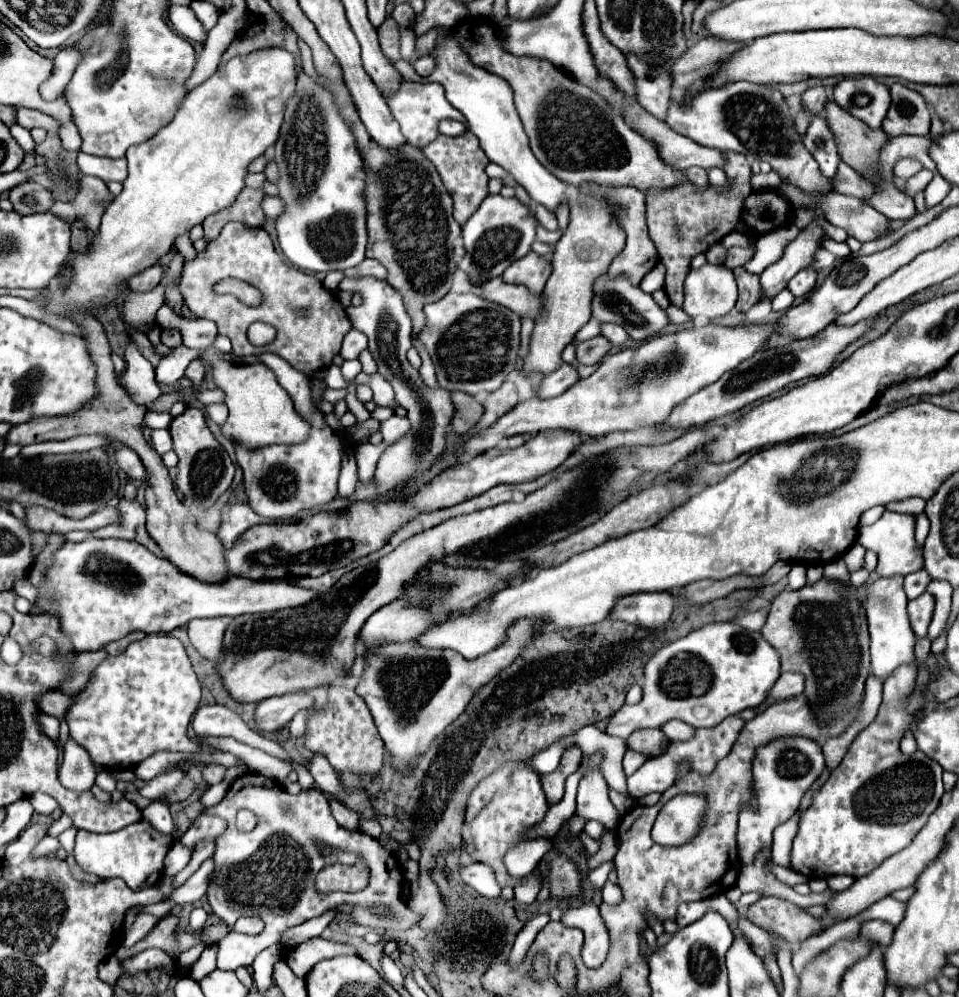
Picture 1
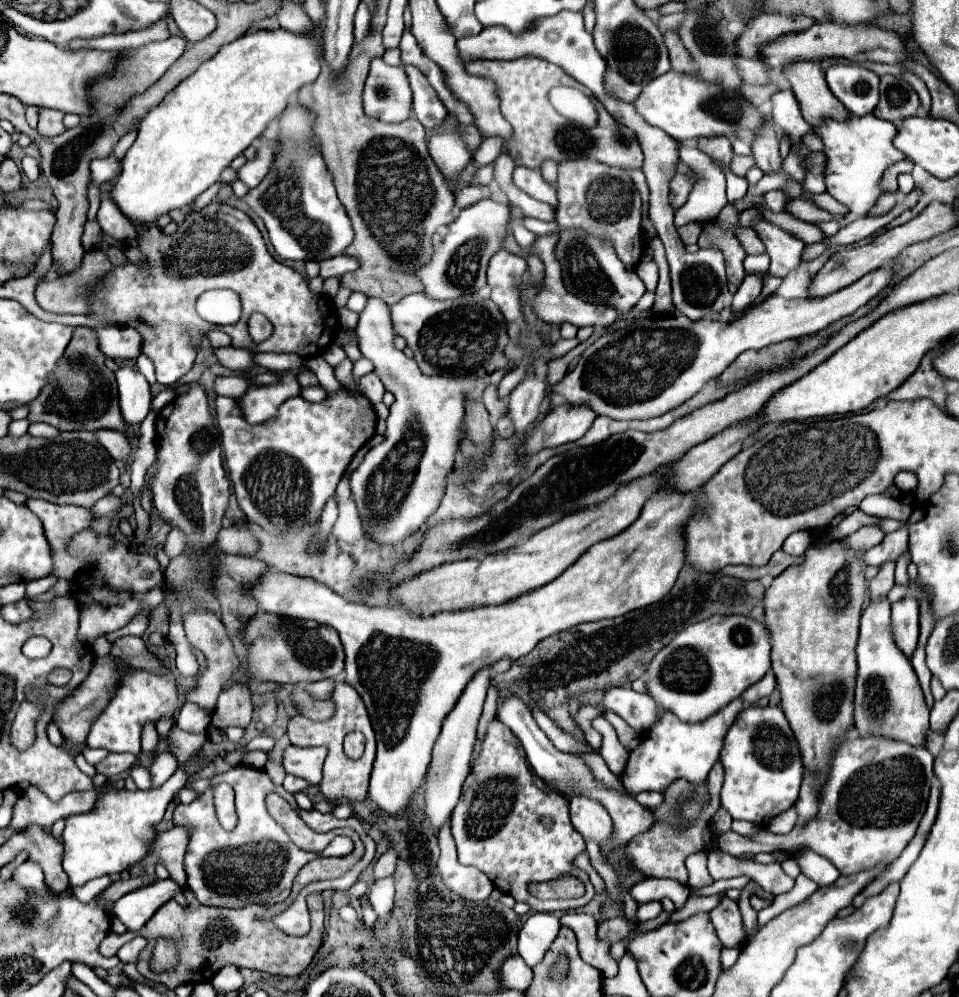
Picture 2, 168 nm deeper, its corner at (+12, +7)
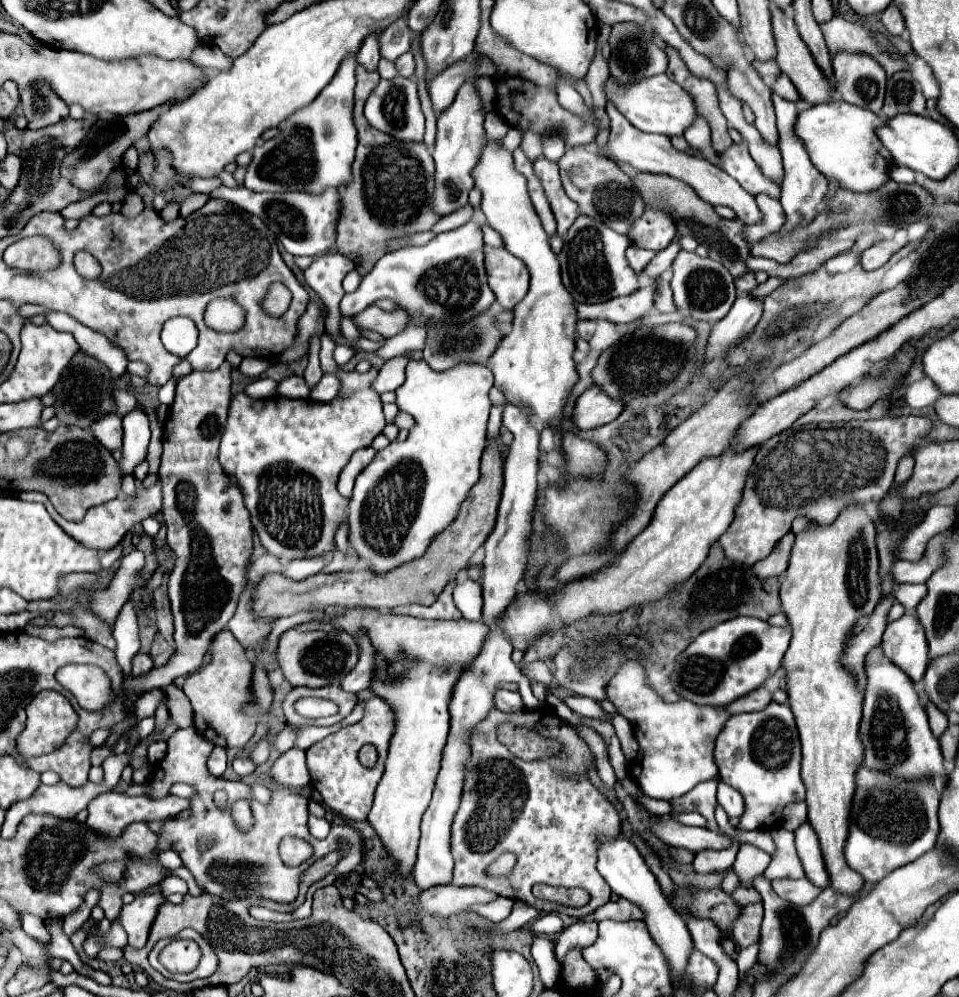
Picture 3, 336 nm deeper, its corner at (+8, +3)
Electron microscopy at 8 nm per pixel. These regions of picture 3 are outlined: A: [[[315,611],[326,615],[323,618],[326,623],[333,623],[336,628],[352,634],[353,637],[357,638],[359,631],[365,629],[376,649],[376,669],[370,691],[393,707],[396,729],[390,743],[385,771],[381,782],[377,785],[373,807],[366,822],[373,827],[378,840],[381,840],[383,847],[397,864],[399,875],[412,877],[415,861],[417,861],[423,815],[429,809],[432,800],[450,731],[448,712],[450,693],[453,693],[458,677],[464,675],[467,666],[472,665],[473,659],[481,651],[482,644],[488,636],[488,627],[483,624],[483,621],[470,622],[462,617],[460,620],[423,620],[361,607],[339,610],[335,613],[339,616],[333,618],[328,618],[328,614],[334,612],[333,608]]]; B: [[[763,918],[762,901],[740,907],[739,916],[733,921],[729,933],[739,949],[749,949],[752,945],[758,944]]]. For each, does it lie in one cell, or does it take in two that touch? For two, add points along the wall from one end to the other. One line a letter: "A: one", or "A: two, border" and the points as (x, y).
A: one
B: one

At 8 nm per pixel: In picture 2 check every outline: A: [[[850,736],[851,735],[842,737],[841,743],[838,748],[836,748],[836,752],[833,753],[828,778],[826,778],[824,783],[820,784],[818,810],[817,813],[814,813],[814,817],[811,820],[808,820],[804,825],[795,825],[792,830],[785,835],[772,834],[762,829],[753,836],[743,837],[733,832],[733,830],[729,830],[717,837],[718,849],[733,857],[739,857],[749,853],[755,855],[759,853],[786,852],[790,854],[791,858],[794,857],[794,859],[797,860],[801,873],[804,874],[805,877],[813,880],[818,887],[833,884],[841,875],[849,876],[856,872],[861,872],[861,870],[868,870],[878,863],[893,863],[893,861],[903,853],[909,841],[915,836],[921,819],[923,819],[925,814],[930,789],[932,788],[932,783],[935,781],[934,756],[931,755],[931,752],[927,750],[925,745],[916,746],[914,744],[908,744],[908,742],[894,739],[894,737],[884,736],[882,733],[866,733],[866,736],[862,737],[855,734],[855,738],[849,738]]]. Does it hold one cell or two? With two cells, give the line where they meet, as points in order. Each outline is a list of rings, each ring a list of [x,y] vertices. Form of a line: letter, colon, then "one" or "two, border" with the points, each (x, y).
A: two, border (794, 856), (802, 850), (810, 850), (828, 859), (841, 874)

